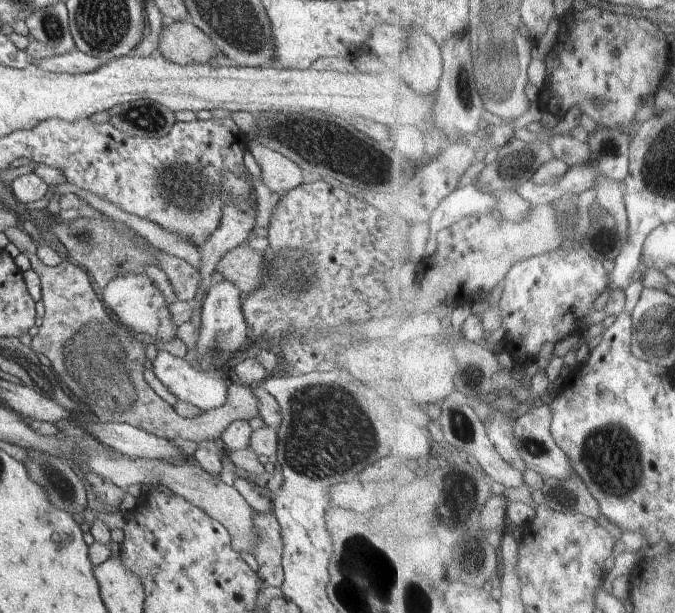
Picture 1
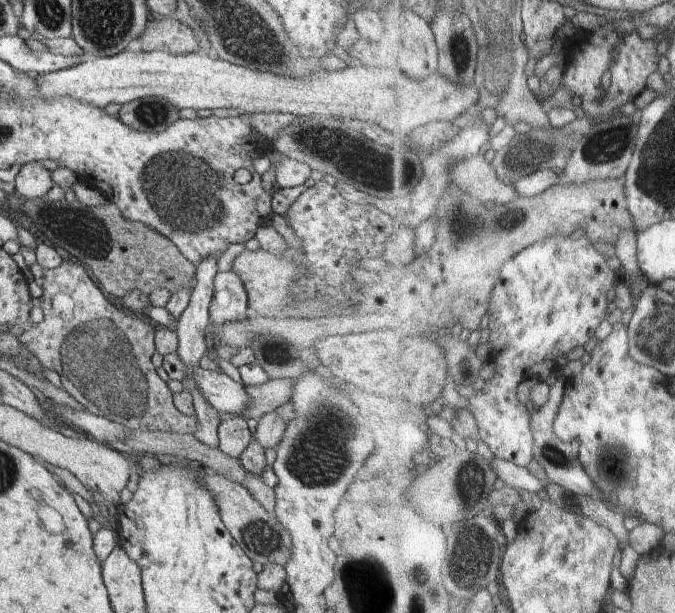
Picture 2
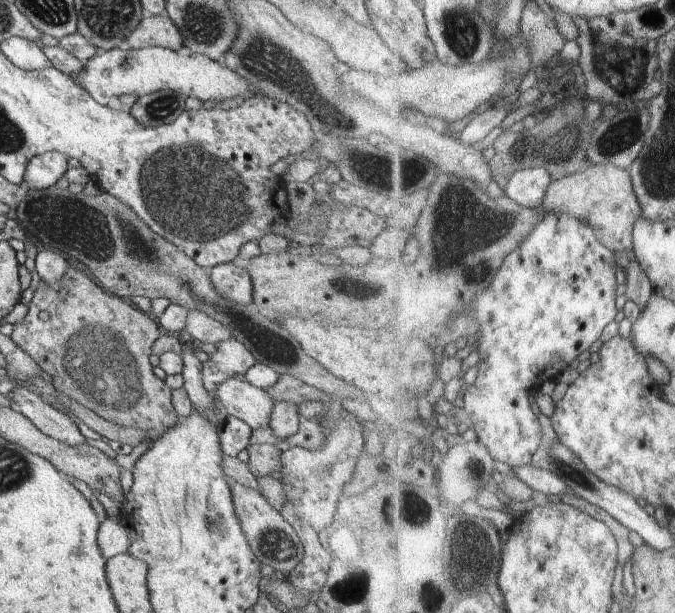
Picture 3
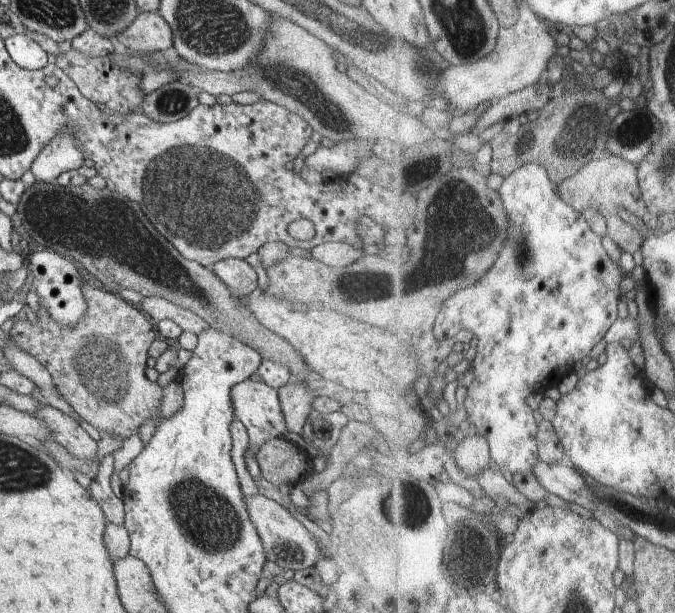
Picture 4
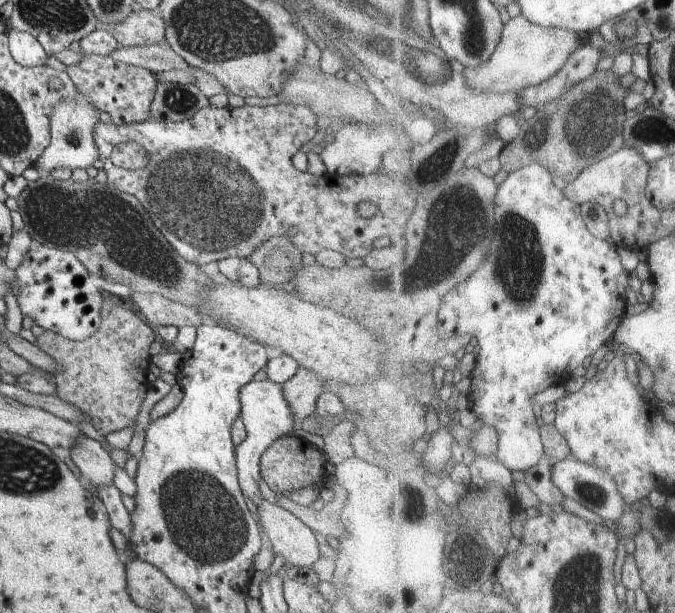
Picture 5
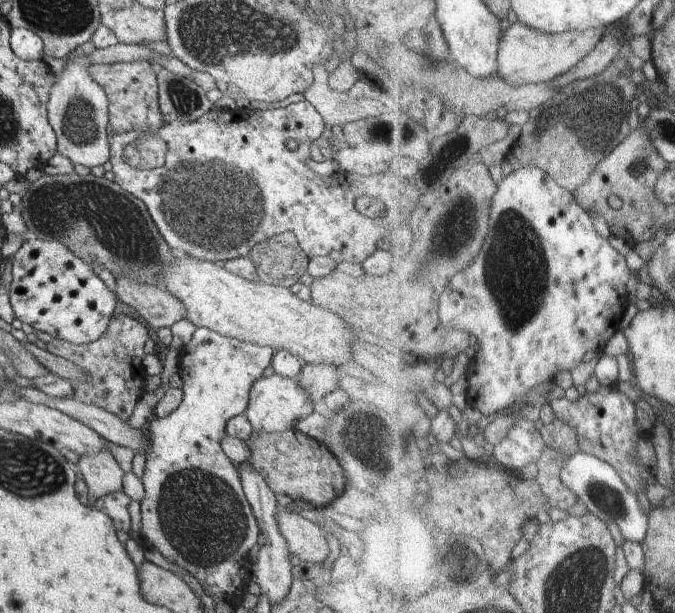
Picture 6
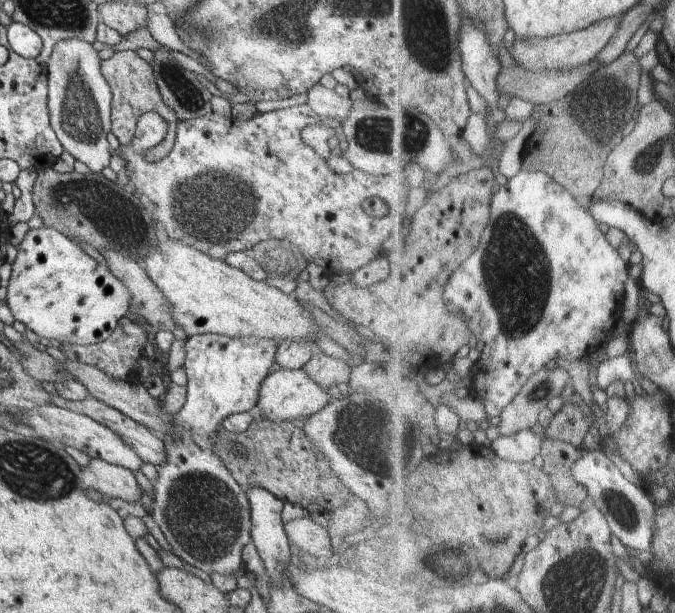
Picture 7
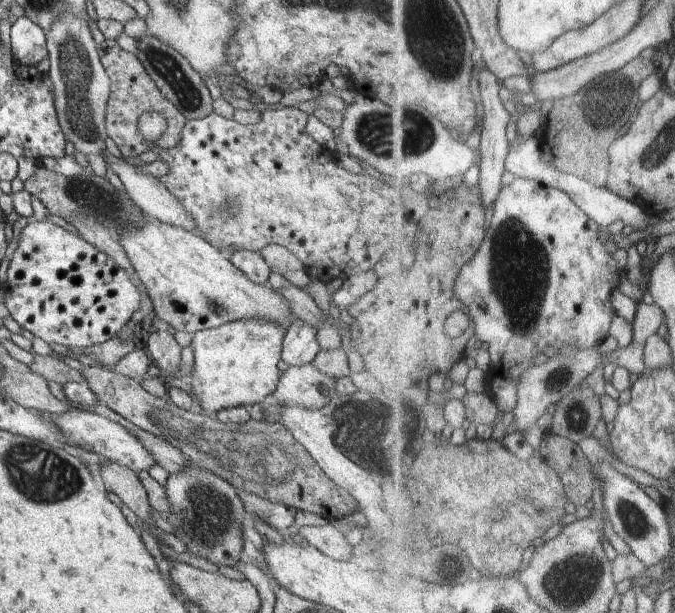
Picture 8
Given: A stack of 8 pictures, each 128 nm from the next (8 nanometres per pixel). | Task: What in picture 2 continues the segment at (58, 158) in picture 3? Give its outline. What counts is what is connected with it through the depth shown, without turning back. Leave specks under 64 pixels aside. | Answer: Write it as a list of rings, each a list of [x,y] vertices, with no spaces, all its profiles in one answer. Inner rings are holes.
[[[38,161],[22,165],[15,184],[15,190],[18,190],[26,200],[44,197],[55,186],[50,170]]]

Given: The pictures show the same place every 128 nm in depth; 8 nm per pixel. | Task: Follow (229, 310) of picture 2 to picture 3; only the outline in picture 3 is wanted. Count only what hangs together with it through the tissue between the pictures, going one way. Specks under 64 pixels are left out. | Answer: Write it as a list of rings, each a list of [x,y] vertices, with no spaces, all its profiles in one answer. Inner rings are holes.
[[[222,263],[212,267],[211,280],[214,290],[232,304],[251,307],[253,302],[252,278],[245,268],[233,263]]]

